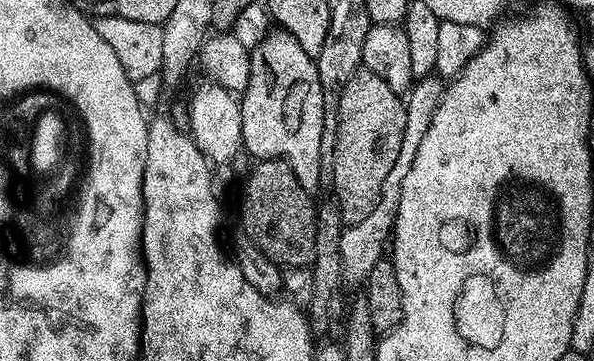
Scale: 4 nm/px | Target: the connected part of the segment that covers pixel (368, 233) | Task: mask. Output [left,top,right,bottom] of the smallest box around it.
[341,75,444,286]

